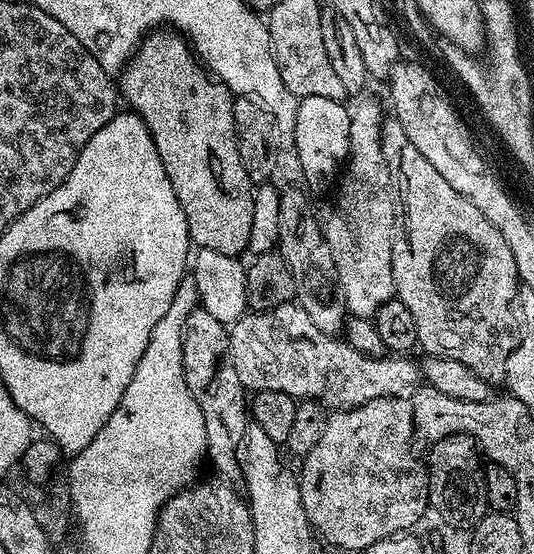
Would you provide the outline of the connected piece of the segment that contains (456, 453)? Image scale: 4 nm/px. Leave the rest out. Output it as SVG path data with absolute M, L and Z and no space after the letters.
M461 432L455 436L445 436L430 448L424 460L424 480L430 483L428 504L438 511L440 519L450 528L473 529L484 518L486 491L484 490L484 460L473 436Z

